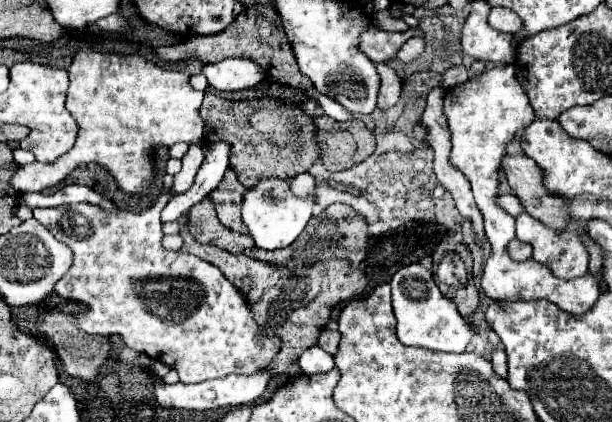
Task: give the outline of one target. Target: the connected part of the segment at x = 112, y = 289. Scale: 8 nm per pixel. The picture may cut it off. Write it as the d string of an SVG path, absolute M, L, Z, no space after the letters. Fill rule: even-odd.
M164 189L160 193L160 197L156 197L154 205L146 211L140 211L140 213L130 213L130 211L118 211L118 213L108 213L104 209L100 209L98 205L92 205L90 203L81 202L68 207L52 207L52 209L34 209L34 217L58 239L62 241L64 245L68 245L72 249L72 255L74 255L74 261L72 261L72 267L68 269L68 273L54 285L54 291L64 297L64 299L72 299L72 301L78 301L82 303L86 309L82 313L76 315L76 325L80 331L84 333L90 333L90 335L118 335L122 337L122 341L126 345L130 345L132 349L152 357L152 359L158 359L162 363L166 363L168 367L176 369L178 375L180 375L180 381L182 383L202 383L206 379L216 379L216 377L226 377L226 375L232 375L232 373L238 373L238 375L252 375L254 371L262 369L264 365L268 365L274 357L274 353L278 353L278 343L280 339L278 337L264 337L264 339L258 339L258 325L254 325L254 315L250 313L250 307L246 305L246 299L234 289L234 285L230 285L230 281L226 281L226 277L222 277L222 273L210 265L208 261L202 261L194 255L184 255L182 251L166 251L162 249L160 241L162 241L162 221L160 221L160 211L164 209L164 205L170 201L170 191Z

